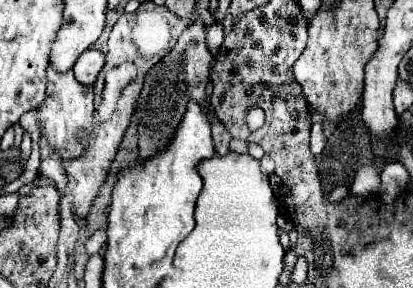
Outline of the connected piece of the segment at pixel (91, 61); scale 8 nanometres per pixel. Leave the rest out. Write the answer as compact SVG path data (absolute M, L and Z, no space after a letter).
M87 49L79 55L73 71L75 71L75 77L77 77L79 83L93 85L99 71L103 69L103 65L105 65L105 55L97 49Z

